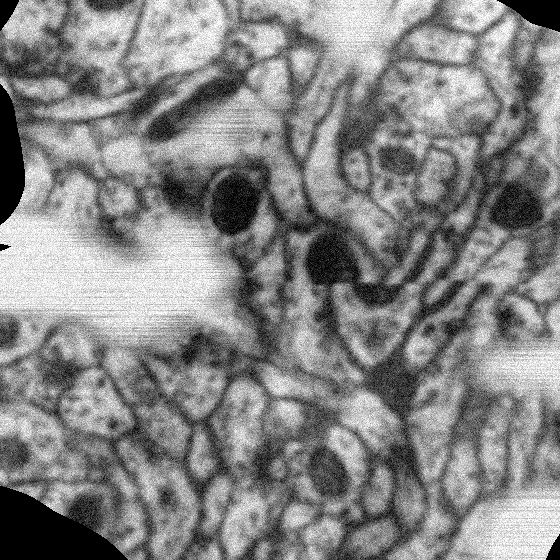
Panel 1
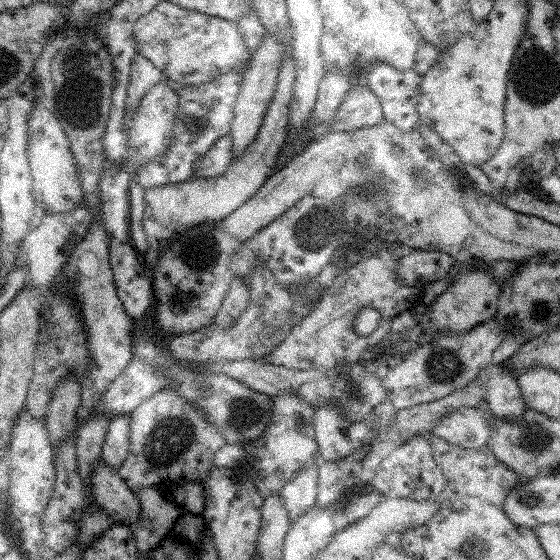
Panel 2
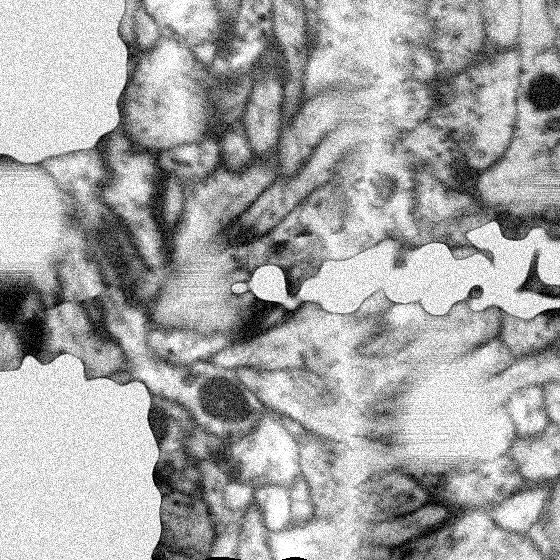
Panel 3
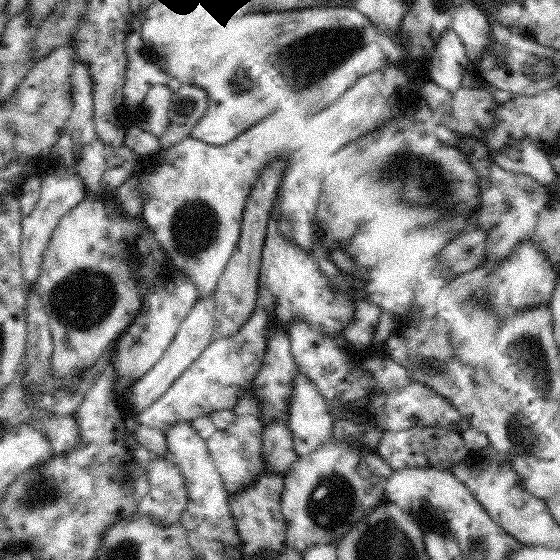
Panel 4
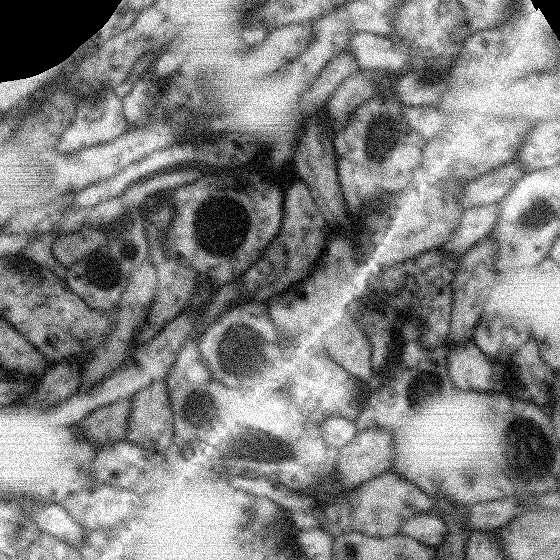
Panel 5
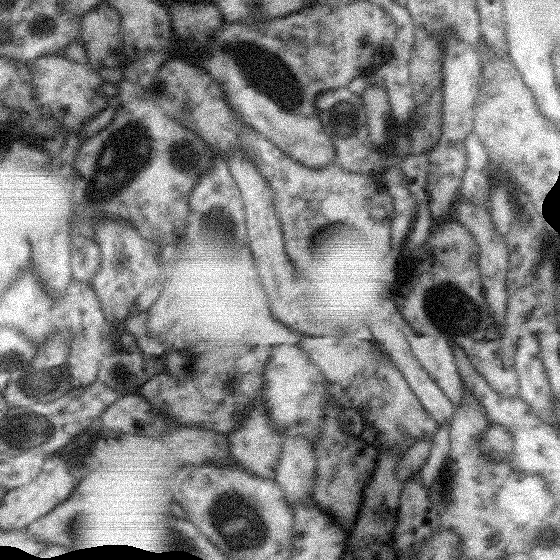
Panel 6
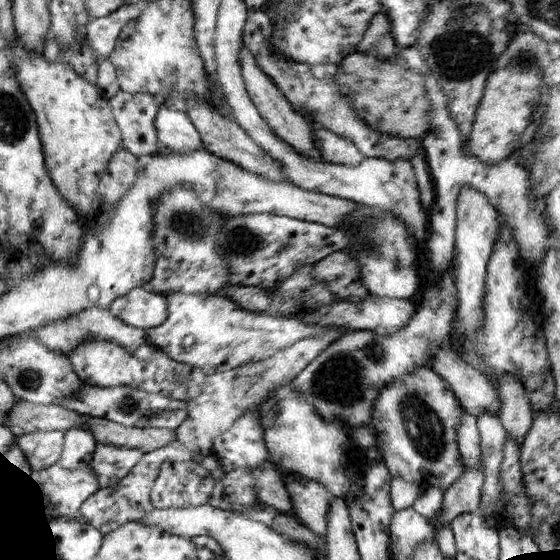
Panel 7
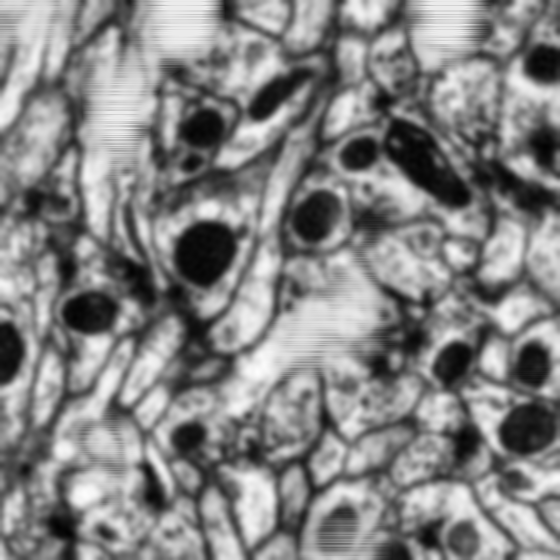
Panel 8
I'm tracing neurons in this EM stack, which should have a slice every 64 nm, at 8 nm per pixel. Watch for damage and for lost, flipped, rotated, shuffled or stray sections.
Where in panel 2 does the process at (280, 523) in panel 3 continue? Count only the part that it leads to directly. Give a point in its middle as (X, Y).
(297, 496)

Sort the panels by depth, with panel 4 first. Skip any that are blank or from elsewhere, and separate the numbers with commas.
4, 6, 8, 5, 1, 2, 7, 3

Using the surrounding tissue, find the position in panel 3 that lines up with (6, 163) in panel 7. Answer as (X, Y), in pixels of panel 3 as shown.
(554, 124)

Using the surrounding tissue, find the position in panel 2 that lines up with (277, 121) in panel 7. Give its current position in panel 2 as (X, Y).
(253, 122)

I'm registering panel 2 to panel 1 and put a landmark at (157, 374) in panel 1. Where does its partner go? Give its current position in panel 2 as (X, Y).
(378, 420)

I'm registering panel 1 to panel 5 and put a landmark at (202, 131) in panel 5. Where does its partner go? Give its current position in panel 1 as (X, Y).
(452, 334)

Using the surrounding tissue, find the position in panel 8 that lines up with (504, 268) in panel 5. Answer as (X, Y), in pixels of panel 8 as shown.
(373, 485)

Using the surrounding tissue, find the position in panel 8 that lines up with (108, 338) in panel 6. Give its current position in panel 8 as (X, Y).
(436, 321)

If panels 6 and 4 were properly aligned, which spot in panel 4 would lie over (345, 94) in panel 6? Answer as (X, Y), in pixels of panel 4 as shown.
(182, 88)

